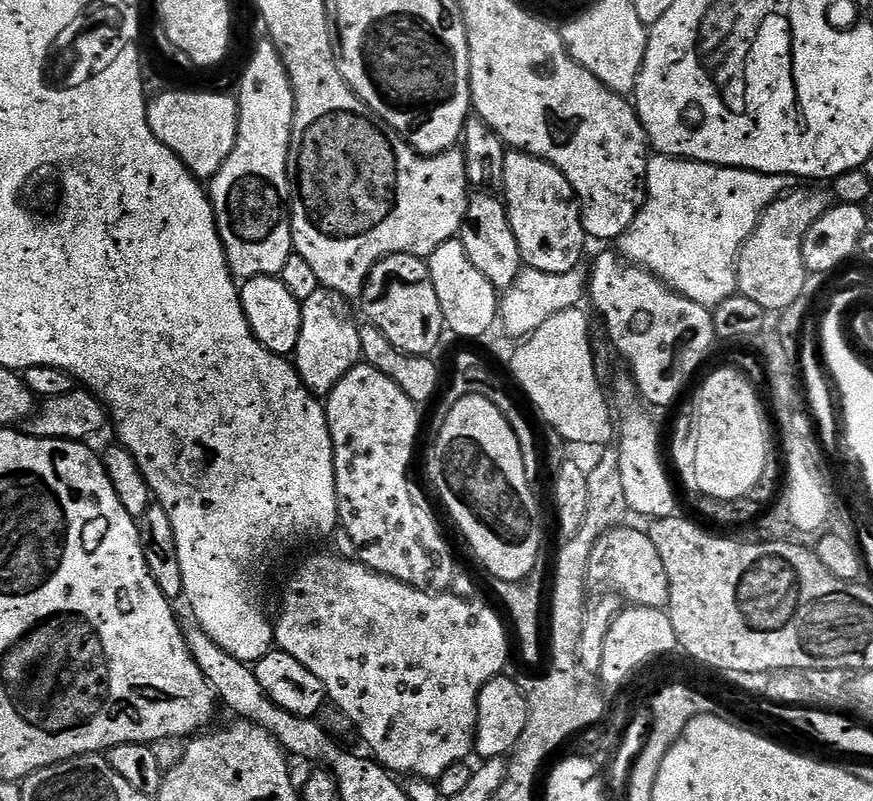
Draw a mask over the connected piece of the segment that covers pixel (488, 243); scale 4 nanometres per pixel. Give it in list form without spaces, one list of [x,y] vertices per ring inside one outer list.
[[[476,190],[468,197],[466,218],[460,227],[458,239],[466,250],[470,262],[482,270],[497,290],[505,290],[518,278],[522,269],[518,238],[514,238],[514,230],[510,230],[508,210],[504,207],[499,195],[483,190]]]

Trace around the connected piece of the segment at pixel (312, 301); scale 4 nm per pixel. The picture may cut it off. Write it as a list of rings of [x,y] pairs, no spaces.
[[[320,286],[302,301],[302,330],[294,353],[294,367],[302,382],[317,398],[326,398],[342,382],[344,375],[361,363],[361,325],[356,324],[349,297]]]

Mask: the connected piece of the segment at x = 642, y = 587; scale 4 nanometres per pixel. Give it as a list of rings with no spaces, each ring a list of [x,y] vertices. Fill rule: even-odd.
[[[621,526],[612,528],[605,536],[600,536],[590,554],[588,563],[589,585],[605,584],[613,593],[619,594],[627,603],[638,607],[667,609],[670,598],[670,582],[666,578],[666,566],[650,542],[647,531]]]

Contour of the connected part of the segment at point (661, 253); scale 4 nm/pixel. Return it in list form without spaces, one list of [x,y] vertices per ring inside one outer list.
[[[653,155],[648,161],[648,196],[640,213],[620,236],[619,251],[623,259],[657,276],[673,292],[682,294],[706,309],[737,295],[736,263],[740,247],[754,234],[762,214],[775,200],[797,187],[794,176],[762,174],[741,168],[723,168],[697,160],[680,160],[676,156]]]

